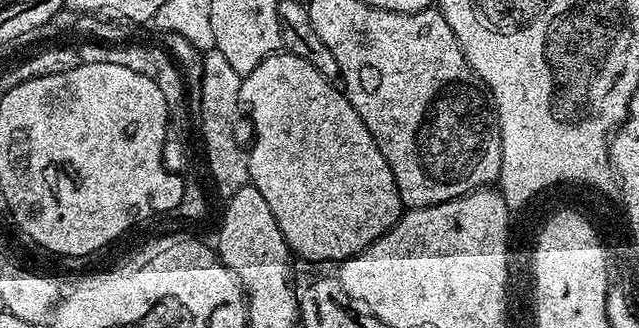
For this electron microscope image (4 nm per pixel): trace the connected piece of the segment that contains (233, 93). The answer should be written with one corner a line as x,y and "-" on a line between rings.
215,48
204,54
204,63
202,64
202,116
198,119
200,126
200,138
204,141
204,158
208,161
208,174
212,177
212,182
216,185
216,190
221,194
224,200
234,196
238,188
249,185
248,177
248,156
245,147
240,147
240,142
236,139
236,117
242,114
242,91
240,89
241,75
234,72
226,56
218,52

